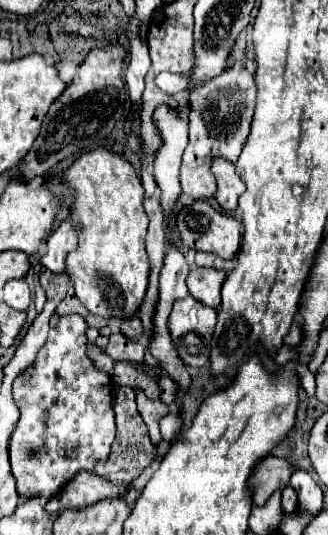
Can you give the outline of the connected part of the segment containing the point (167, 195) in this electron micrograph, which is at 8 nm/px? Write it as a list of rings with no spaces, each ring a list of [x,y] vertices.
[[[186,103],[184,111],[180,111],[178,107],[168,107],[168,105],[162,105],[160,109],[154,111],[154,127],[160,133],[162,145],[154,153],[152,167],[154,167],[156,185],[160,189],[160,203],[162,203],[166,217],[172,215],[172,209],[174,209],[180,193],[182,193],[180,181],[178,181],[178,169],[180,169],[180,161],[182,161],[182,151],[188,145],[188,115],[190,115],[190,103]]]

